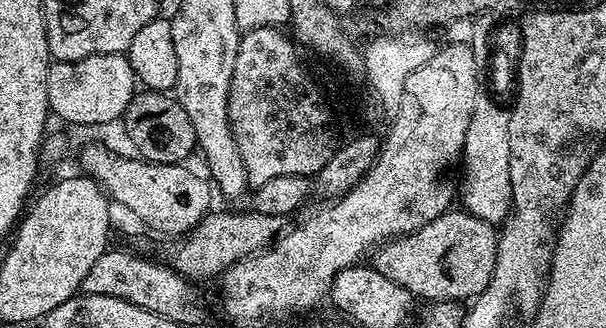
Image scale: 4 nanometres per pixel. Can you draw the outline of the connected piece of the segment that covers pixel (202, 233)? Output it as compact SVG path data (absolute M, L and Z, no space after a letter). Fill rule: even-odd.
M252 211L246 213L210 212L200 223L172 242L173 261L171 267L186 279L193 277L220 278L221 274L235 263L246 261L257 253L269 248L286 228L287 221L283 217L259 215ZM285 225L285 226L284 226Z

